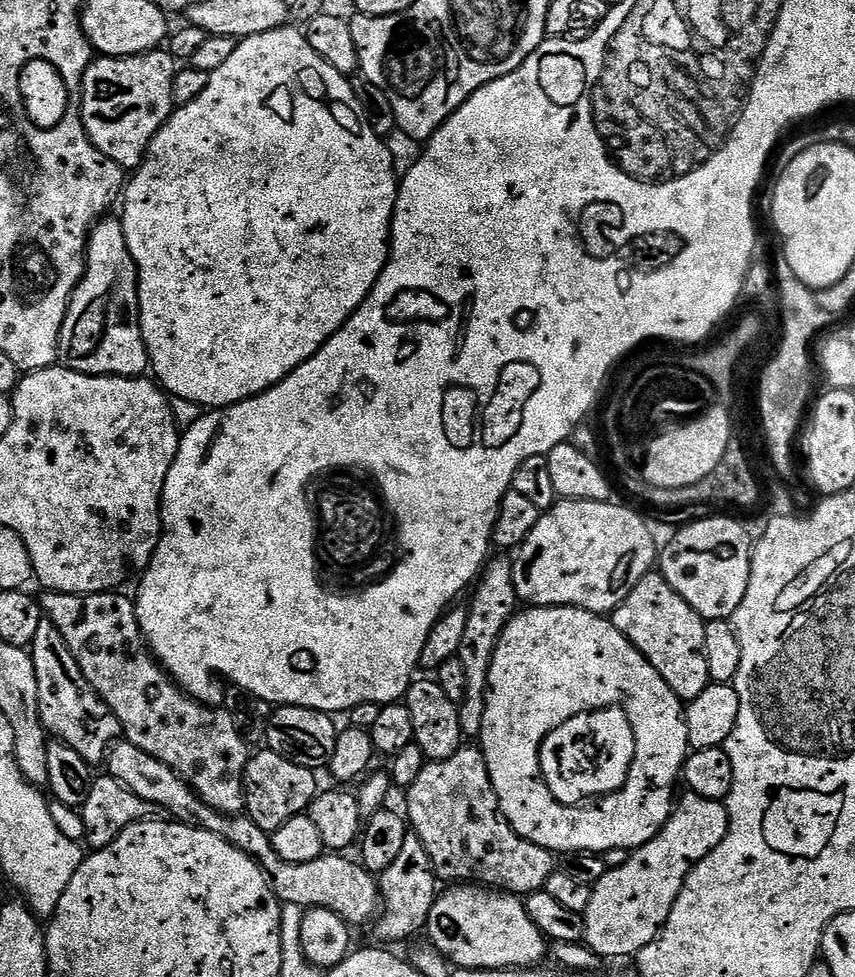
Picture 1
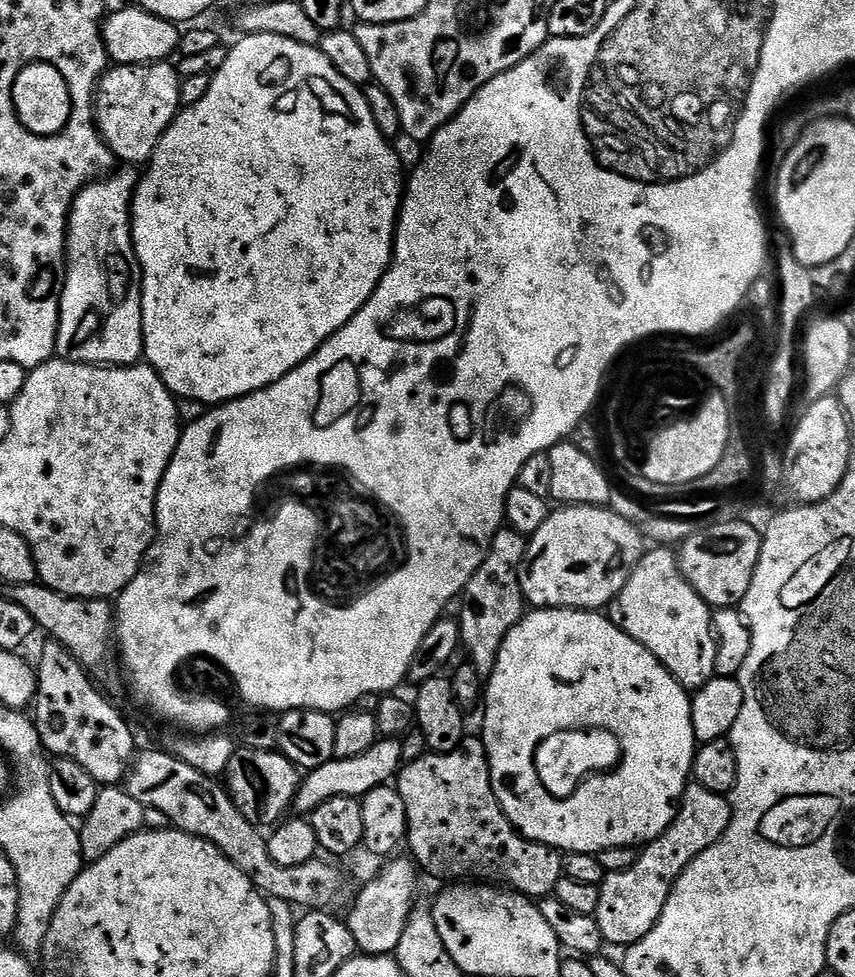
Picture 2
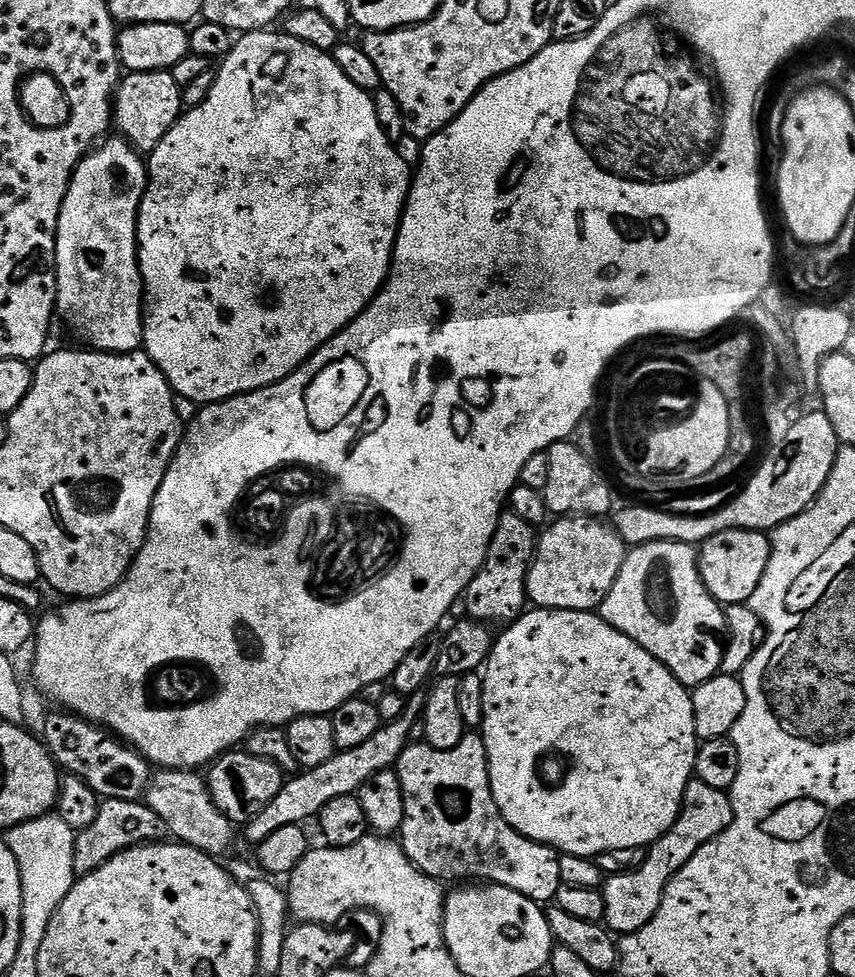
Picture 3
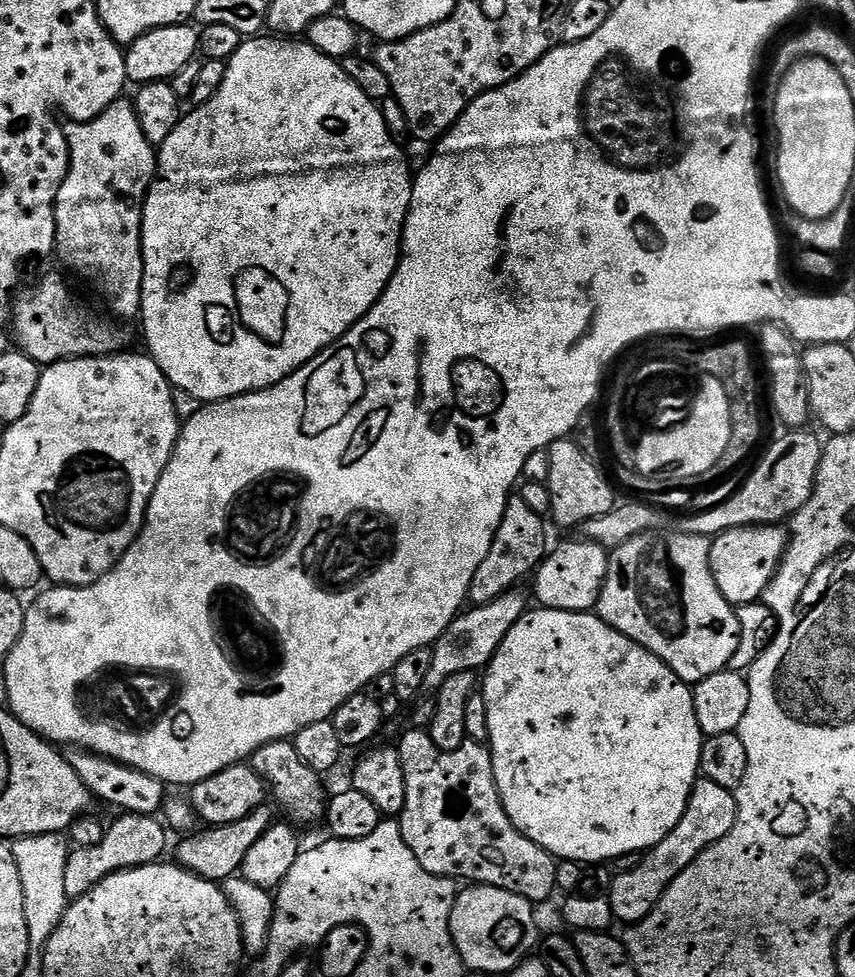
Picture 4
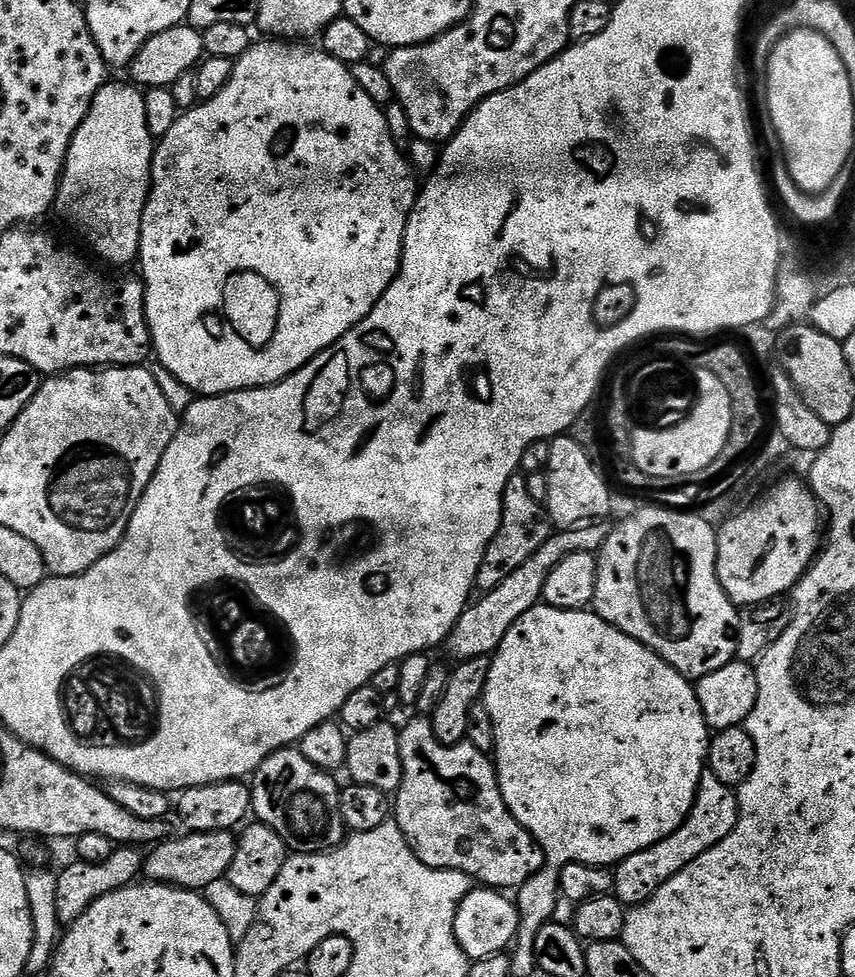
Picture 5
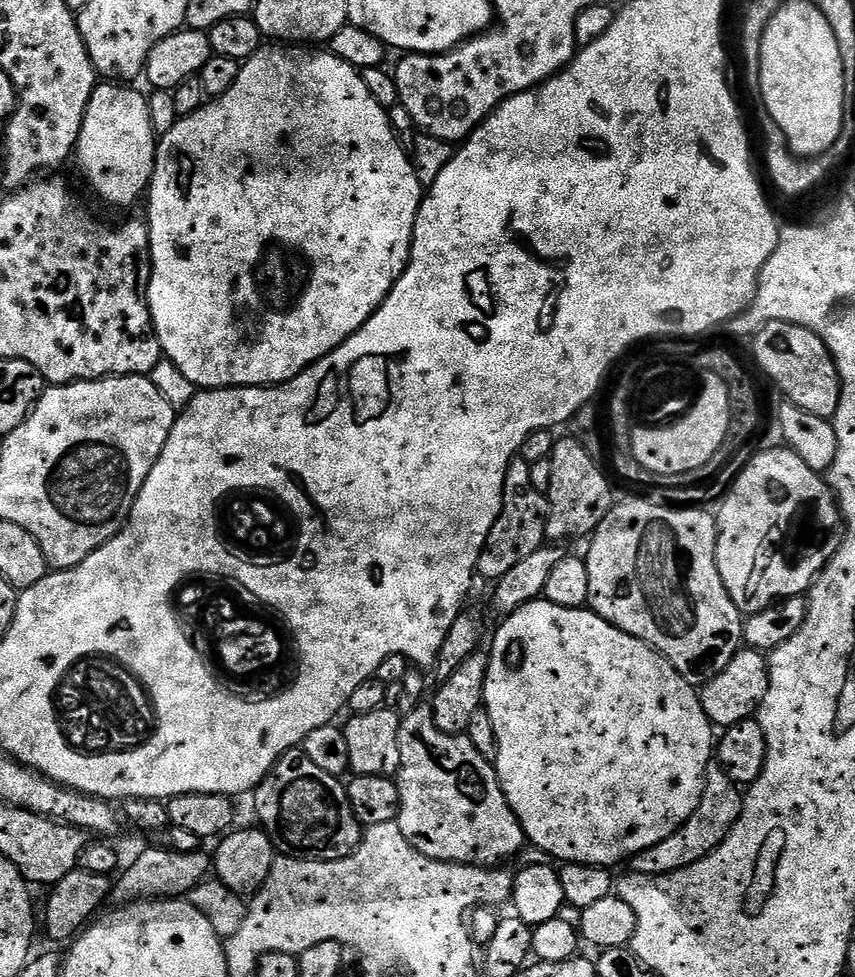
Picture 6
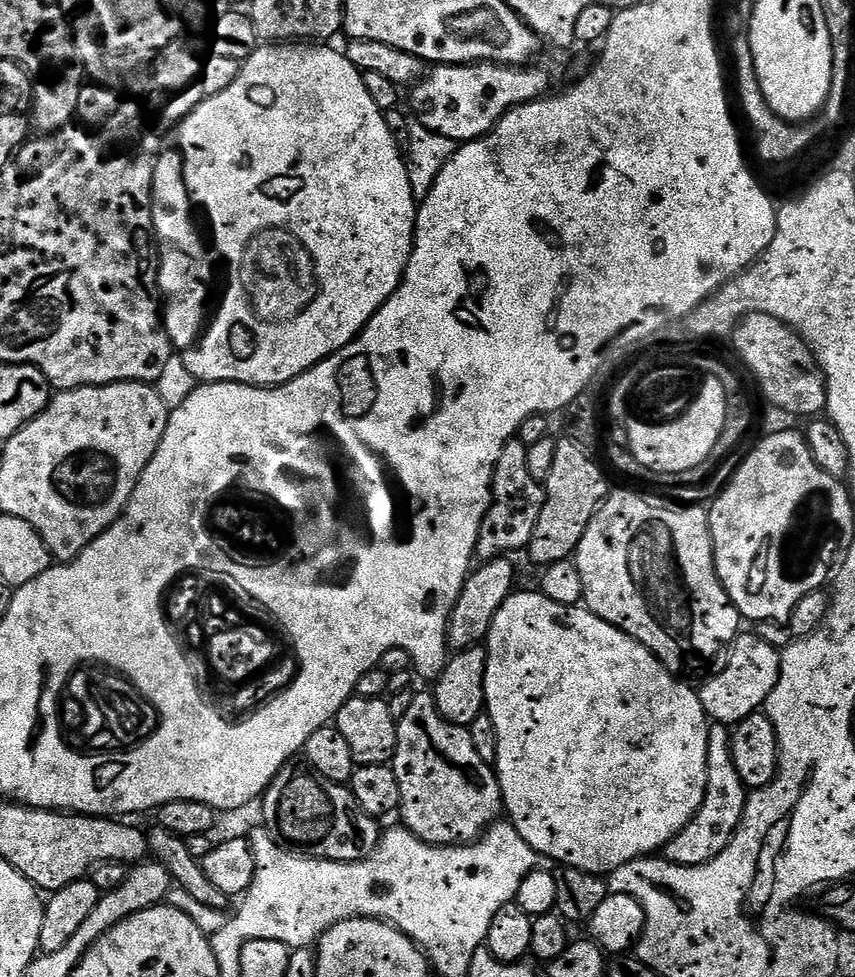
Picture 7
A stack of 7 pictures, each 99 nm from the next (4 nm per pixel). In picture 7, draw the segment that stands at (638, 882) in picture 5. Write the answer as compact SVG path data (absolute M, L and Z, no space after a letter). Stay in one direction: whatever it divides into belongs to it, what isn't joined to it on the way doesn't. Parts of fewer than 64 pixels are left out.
M713 723L708 729L708 745L706 746L706 794L698 814L679 832L674 839L662 849L663 859L674 862L678 866L702 866L710 863L736 837L740 823L746 810L746 802L750 795L738 774L738 766L734 766L732 753L732 732L729 725Z

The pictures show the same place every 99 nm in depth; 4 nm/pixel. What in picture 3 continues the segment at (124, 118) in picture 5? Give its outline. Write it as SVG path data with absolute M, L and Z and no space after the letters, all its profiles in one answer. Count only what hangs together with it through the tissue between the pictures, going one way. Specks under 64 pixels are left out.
M108 138L81 161L76 173L72 176L70 186L66 190L66 198L62 202L62 210L58 218L56 231L56 312L68 323L68 328L81 340L81 345L98 352L114 352L123 354L135 352L144 342L144 279L140 277L140 257L136 242L136 219L140 217L140 199L148 188L148 165L145 157L137 152L123 138Z

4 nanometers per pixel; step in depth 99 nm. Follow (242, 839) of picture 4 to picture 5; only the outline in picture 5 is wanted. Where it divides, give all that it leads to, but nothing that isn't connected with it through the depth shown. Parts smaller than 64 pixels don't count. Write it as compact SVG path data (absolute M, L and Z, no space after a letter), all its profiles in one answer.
M188 832L183 835L173 835L155 845L145 855L143 875L153 884L170 884L178 888L188 888L191 892L200 892L210 886L210 882L225 879L230 870L230 862L234 862L237 833Z

